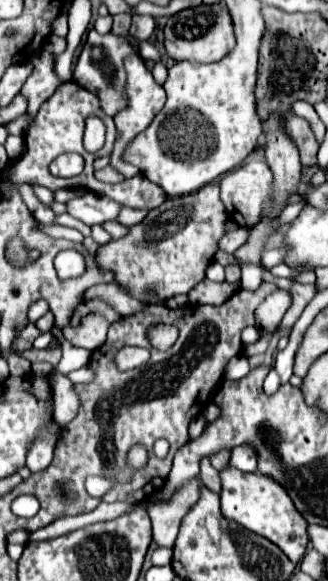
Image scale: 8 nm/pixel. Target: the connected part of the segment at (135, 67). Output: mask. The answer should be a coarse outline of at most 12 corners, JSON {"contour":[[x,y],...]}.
{"contour":[[139,54],[125,60],[129,106],[115,116],[109,166],[125,178],[139,174],[121,160],[165,104]]}

